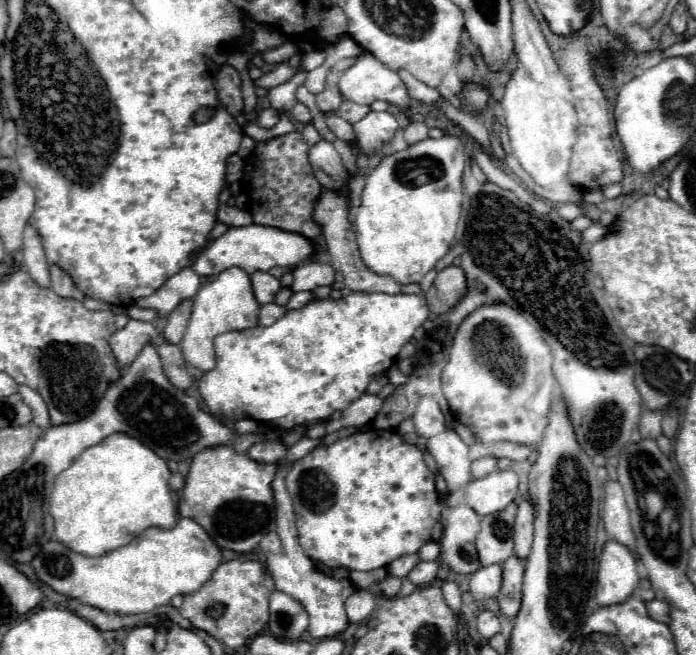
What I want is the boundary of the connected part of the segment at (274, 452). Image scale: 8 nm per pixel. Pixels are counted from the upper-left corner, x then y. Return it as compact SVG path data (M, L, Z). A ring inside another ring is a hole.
M280 440L274 442L258 442L248 450L248 456L256 462L264 462L264 464L276 464L278 460L286 458L286 448L282 446Z

